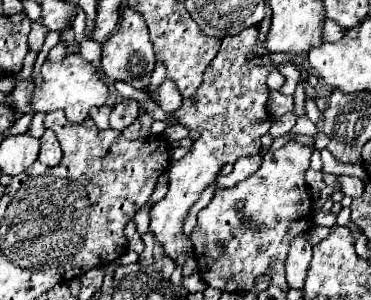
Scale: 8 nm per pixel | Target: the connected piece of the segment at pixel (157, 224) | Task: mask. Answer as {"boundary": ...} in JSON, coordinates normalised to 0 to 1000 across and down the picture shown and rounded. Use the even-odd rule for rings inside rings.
{"boundary":[[[668,90],[631,123],[604,123],[588,183],[550,230],[550,263],[544,263],[544,283],[534,290],[528,317],[518,330],[496,330],[491,357],[469,377],[485,397],[485,417],[534,443],[534,463],[523,470],[518,503],[501,523],[491,523],[485,537],[469,537],[458,550],[458,563],[453,563],[453,590],[458,590],[453,643],[404,703],[404,770],[420,790],[420,803],[431,803],[431,817],[442,823],[442,843],[464,863],[474,863],[491,843],[518,843],[518,810],[501,790],[501,777],[491,770],[491,757],[496,757],[496,737],[507,723],[512,690],[539,663],[539,643],[577,603],[577,590],[593,577],[593,563],[609,543],[636,543],[647,523],[695,517],[701,497],[706,497],[701,457],[712,443],[722,443],[722,430],[728,430],[733,397],[728,397],[728,377],[717,363],[717,330],[722,330],[728,303],[722,303],[722,283],[717,283],[717,257],[739,230],[739,217],[733,210],[701,210],[685,190],[690,130],[695,130],[695,90]]]}

